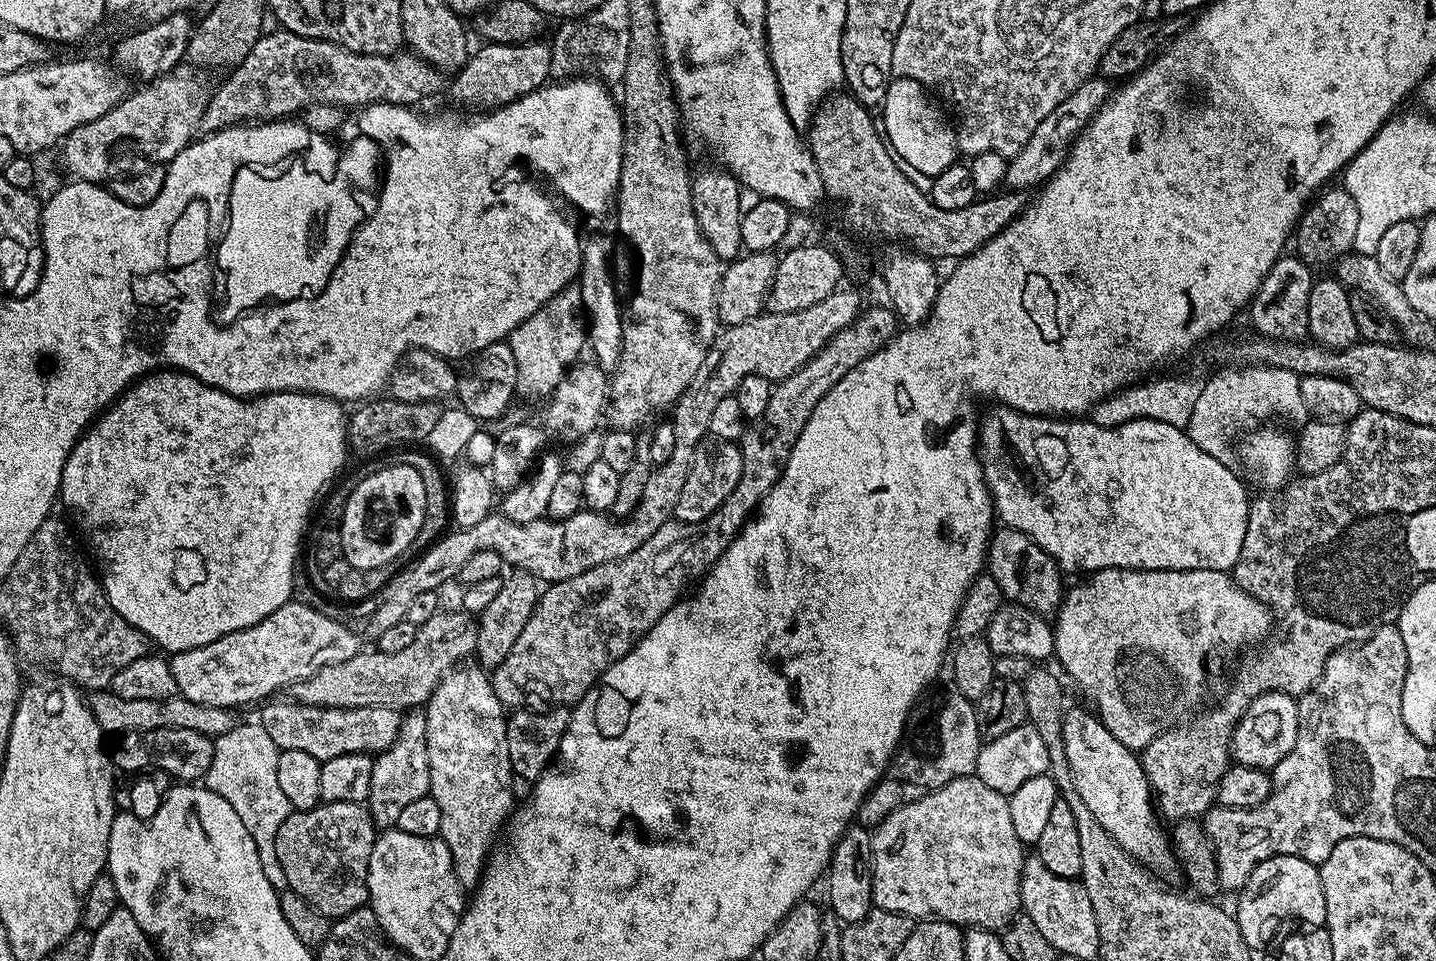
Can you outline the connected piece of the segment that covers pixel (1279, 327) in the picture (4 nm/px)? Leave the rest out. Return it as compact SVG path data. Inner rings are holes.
M1285 254L1266 274L1250 305L1252 324L1261 337L1270 340L1300 340L1308 330L1310 290L1314 283L1313 269L1296 254Z

